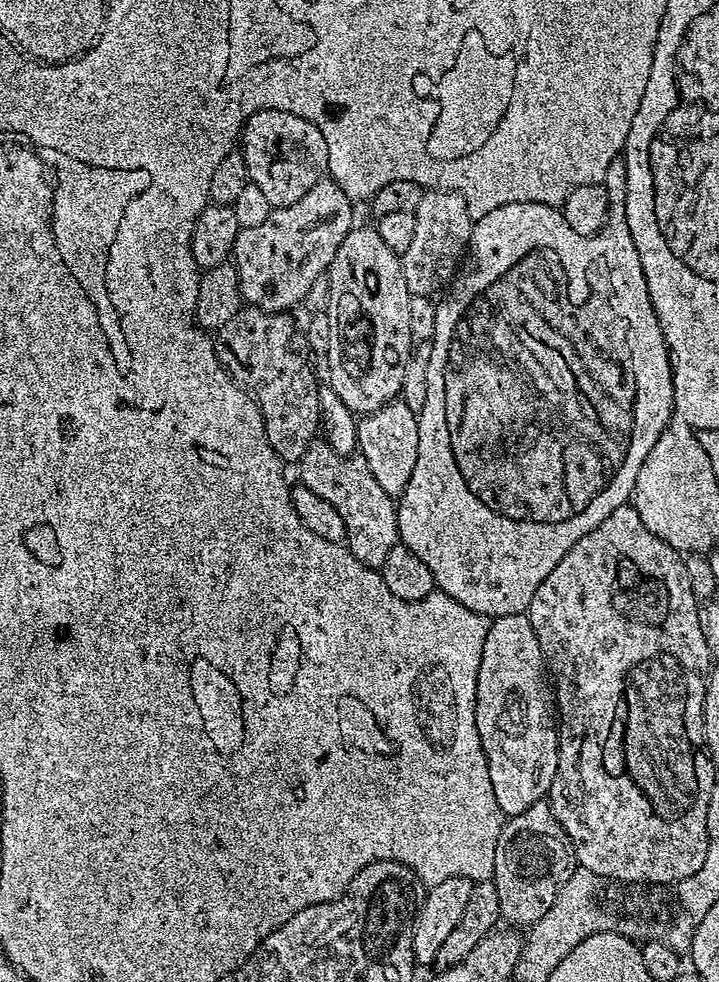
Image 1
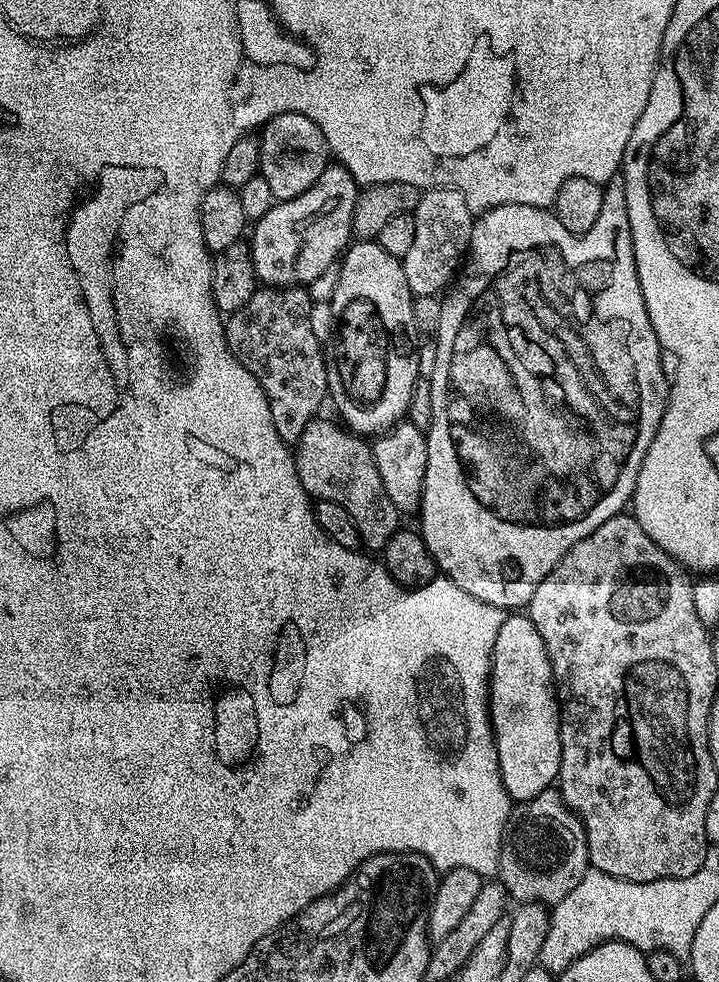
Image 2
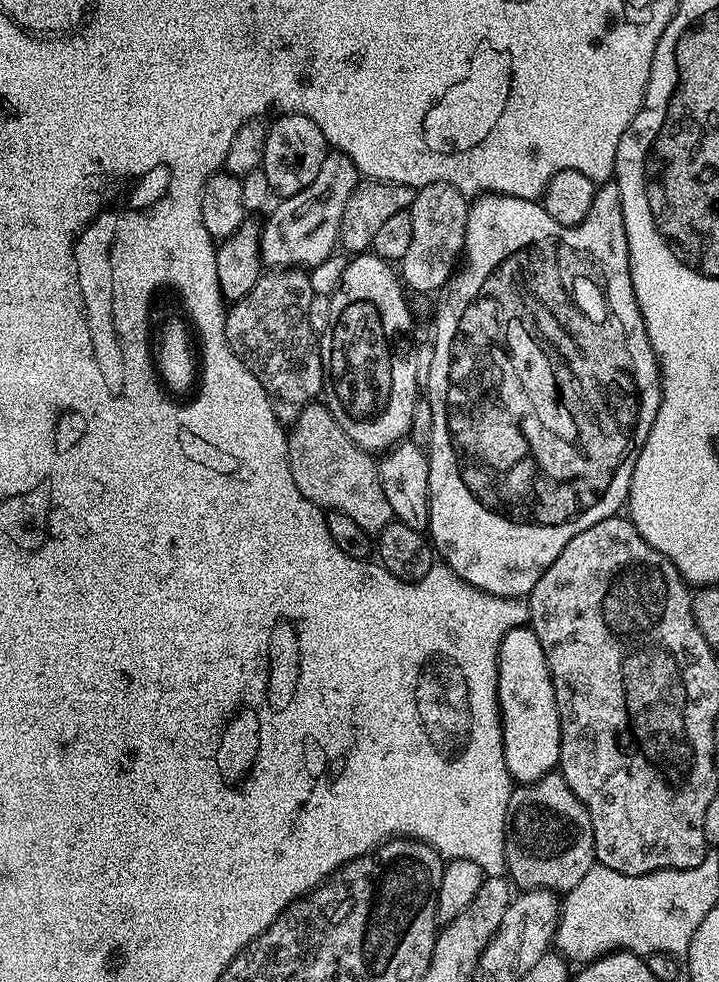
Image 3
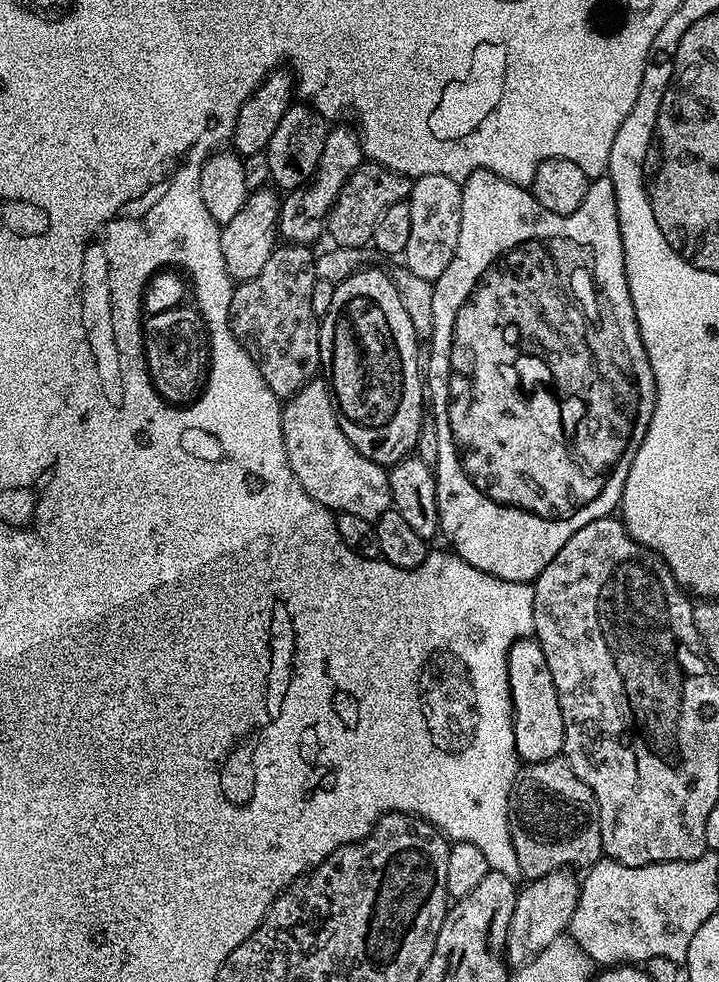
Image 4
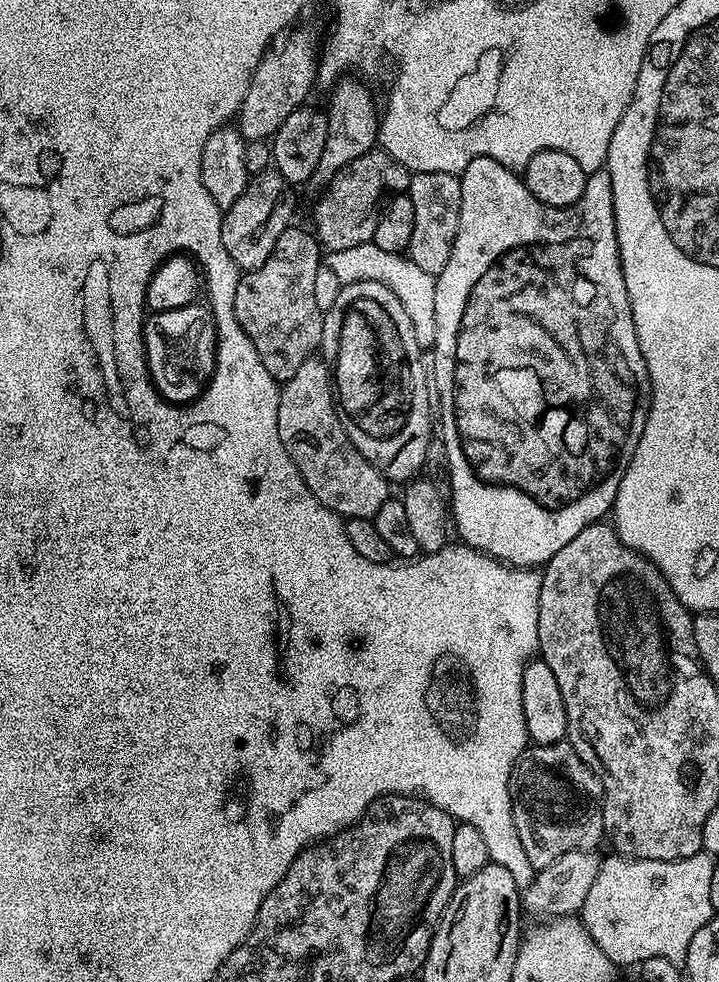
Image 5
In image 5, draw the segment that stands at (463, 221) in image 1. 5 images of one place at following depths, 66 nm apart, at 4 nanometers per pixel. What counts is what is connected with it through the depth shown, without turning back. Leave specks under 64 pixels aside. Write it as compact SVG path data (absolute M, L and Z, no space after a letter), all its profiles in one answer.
M417 172L406 195L414 202L414 234L406 255L419 269L439 274L450 262L450 250L458 234L458 214L462 210L460 177L451 172Z

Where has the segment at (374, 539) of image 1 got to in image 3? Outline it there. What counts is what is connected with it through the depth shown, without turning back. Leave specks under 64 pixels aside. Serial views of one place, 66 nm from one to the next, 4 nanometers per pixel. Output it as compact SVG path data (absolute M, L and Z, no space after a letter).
M320 403L305 406L287 433L288 461L294 482L304 497L321 509L350 514L362 530L379 534L394 517L386 493L382 491L377 461L373 453L360 448L348 437L346 430L342 430L333 409Z

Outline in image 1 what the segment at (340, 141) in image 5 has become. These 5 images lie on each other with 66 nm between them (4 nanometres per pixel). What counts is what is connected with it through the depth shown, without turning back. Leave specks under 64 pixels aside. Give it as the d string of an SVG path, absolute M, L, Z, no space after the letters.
M325 178L314 182L314 186L298 198L298 202L285 208L273 208L266 222L253 229L241 228L232 247L232 256L238 269L243 303L267 312L288 312L296 303L304 302L314 280L327 273L330 262L334 262L334 254L338 254L338 246L342 246L342 238L346 238L348 231L354 227L352 208L354 202L344 193L342 186L335 184L331 178Z

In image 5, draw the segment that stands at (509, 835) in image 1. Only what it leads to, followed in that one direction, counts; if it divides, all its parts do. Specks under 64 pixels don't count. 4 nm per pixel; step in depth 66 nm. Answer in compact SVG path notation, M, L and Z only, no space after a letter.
M567 742L529 746L516 757L512 768L512 817L518 830L518 838L522 842L522 850L530 860L530 866L539 870L550 866L562 854L571 852L587 852L599 849L604 835L604 791L600 779L578 758L578 754Z

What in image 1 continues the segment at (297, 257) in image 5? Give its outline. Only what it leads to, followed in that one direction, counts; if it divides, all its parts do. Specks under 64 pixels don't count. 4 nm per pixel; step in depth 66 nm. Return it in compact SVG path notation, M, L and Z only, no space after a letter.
M241 306L230 322L218 329L218 340L220 336L233 362L240 364L235 375L243 381L252 399L260 407L270 446L278 453L281 461L299 462L321 431L318 406L321 381L316 380L311 366L296 353L292 345L296 328L290 317L288 312L267 312L262 308Z

